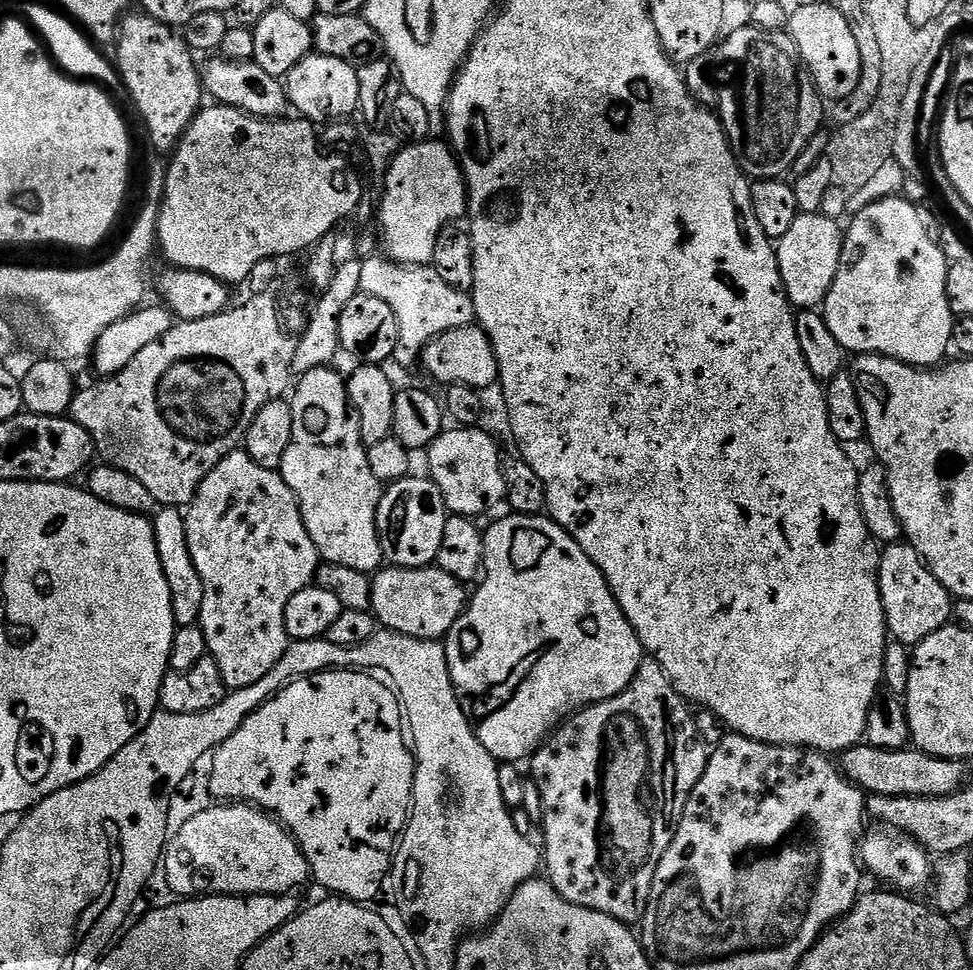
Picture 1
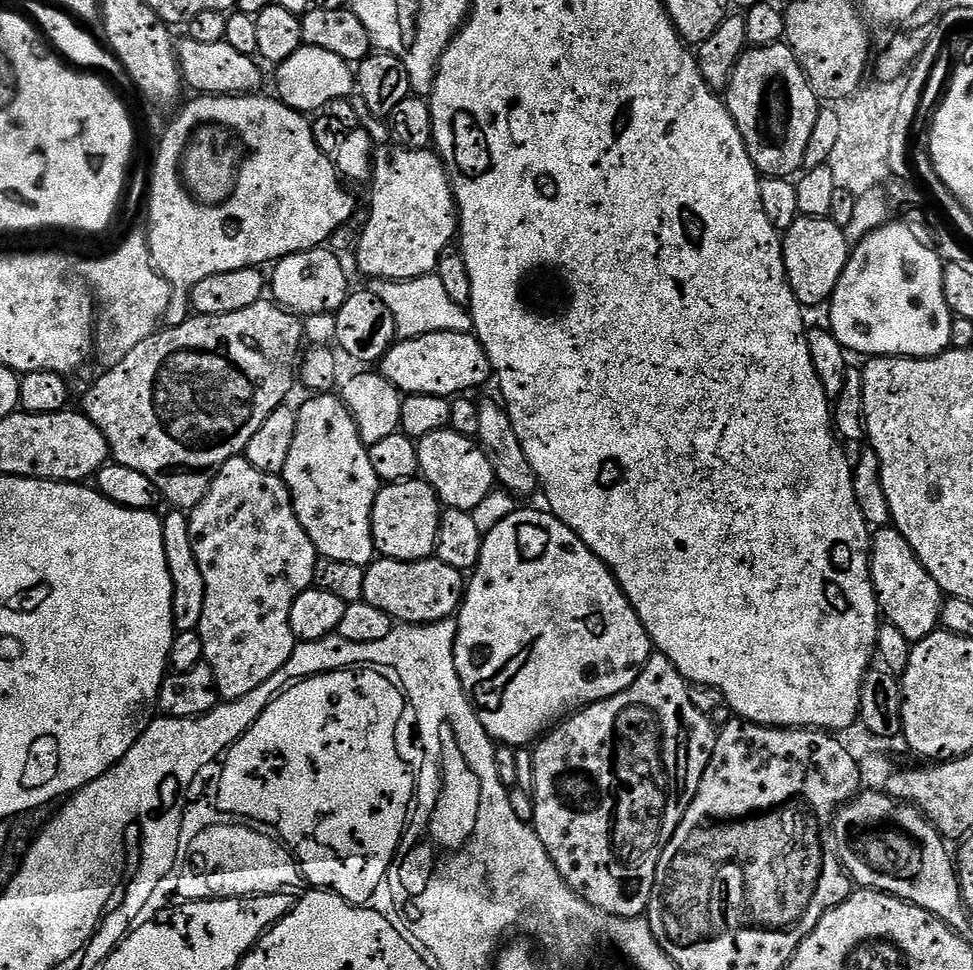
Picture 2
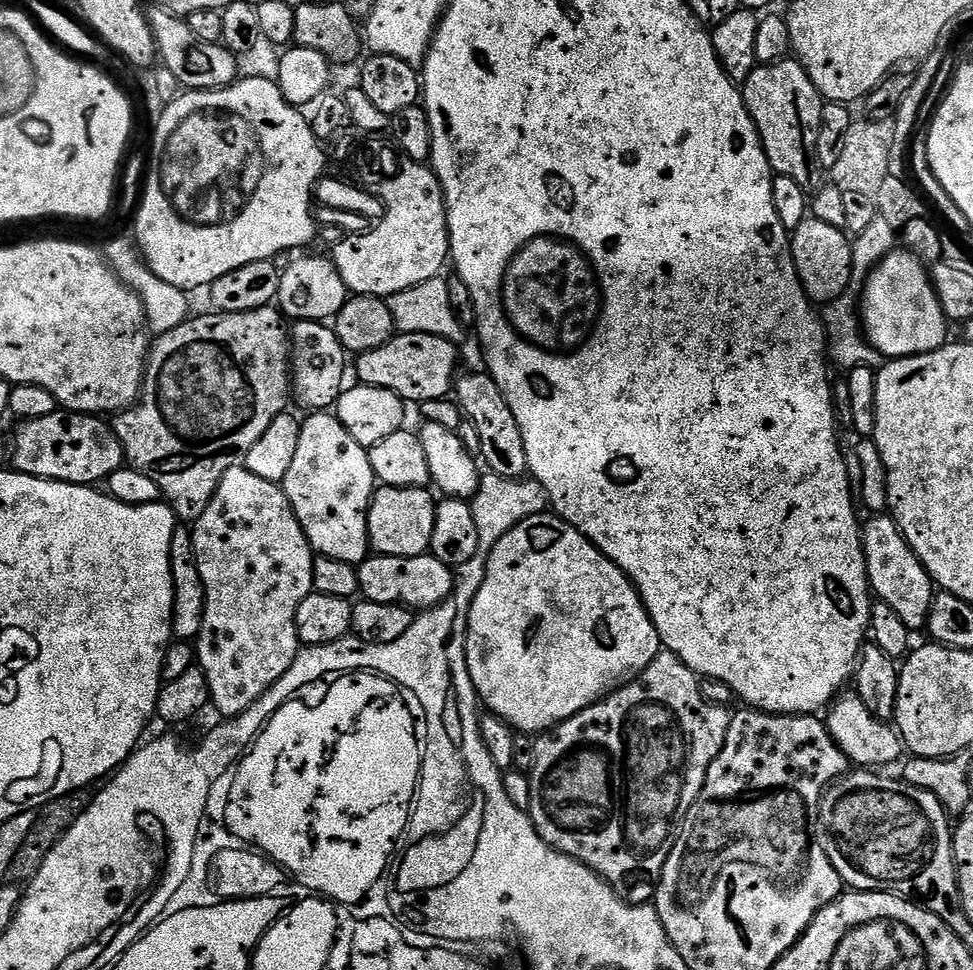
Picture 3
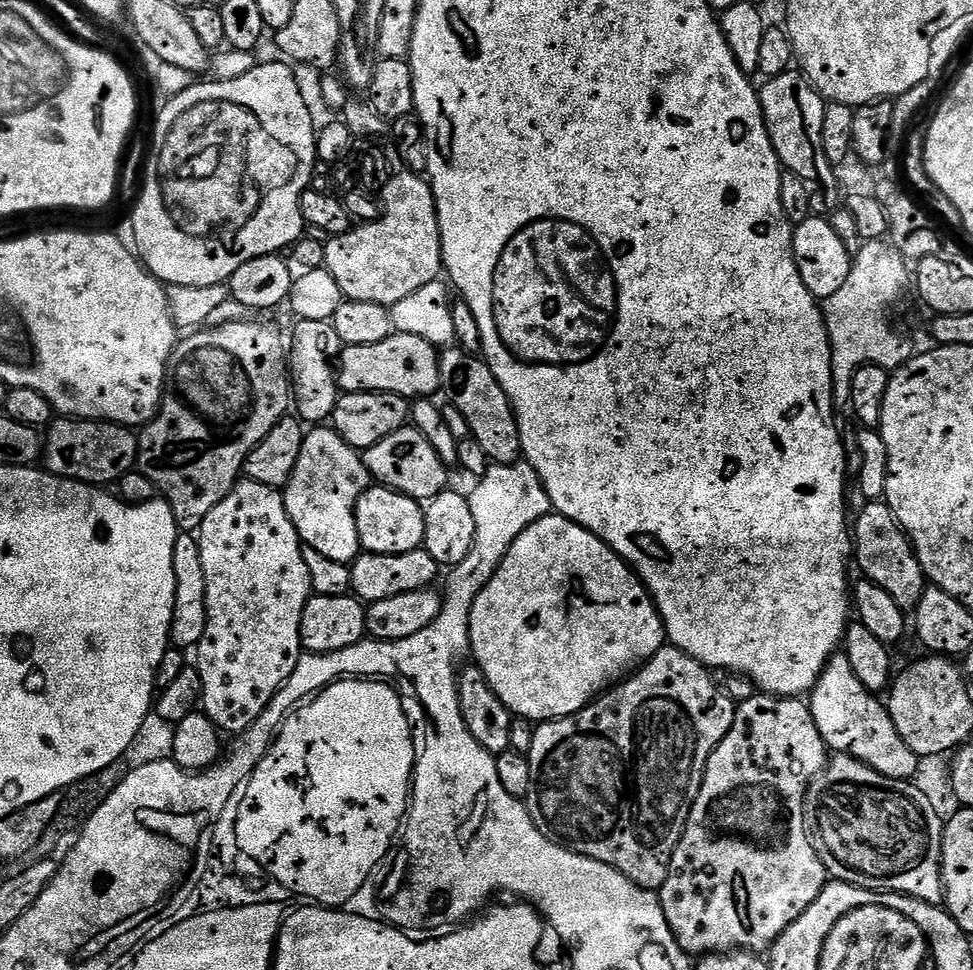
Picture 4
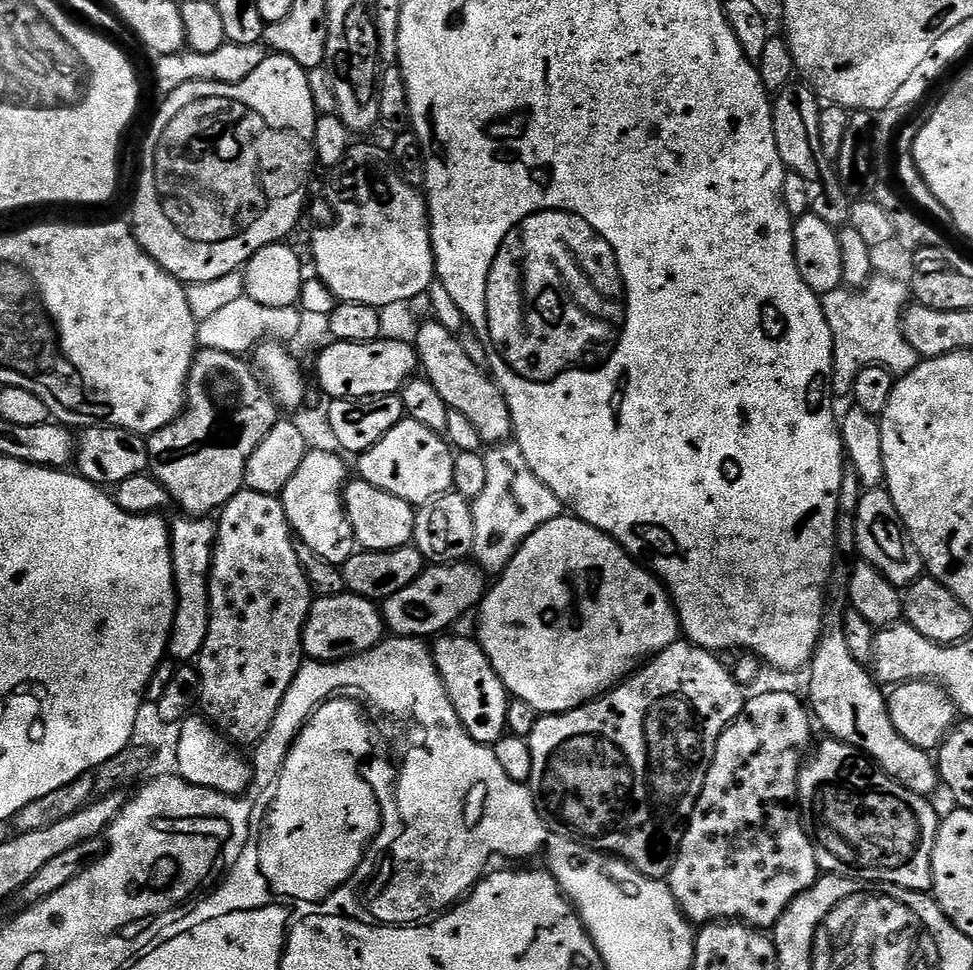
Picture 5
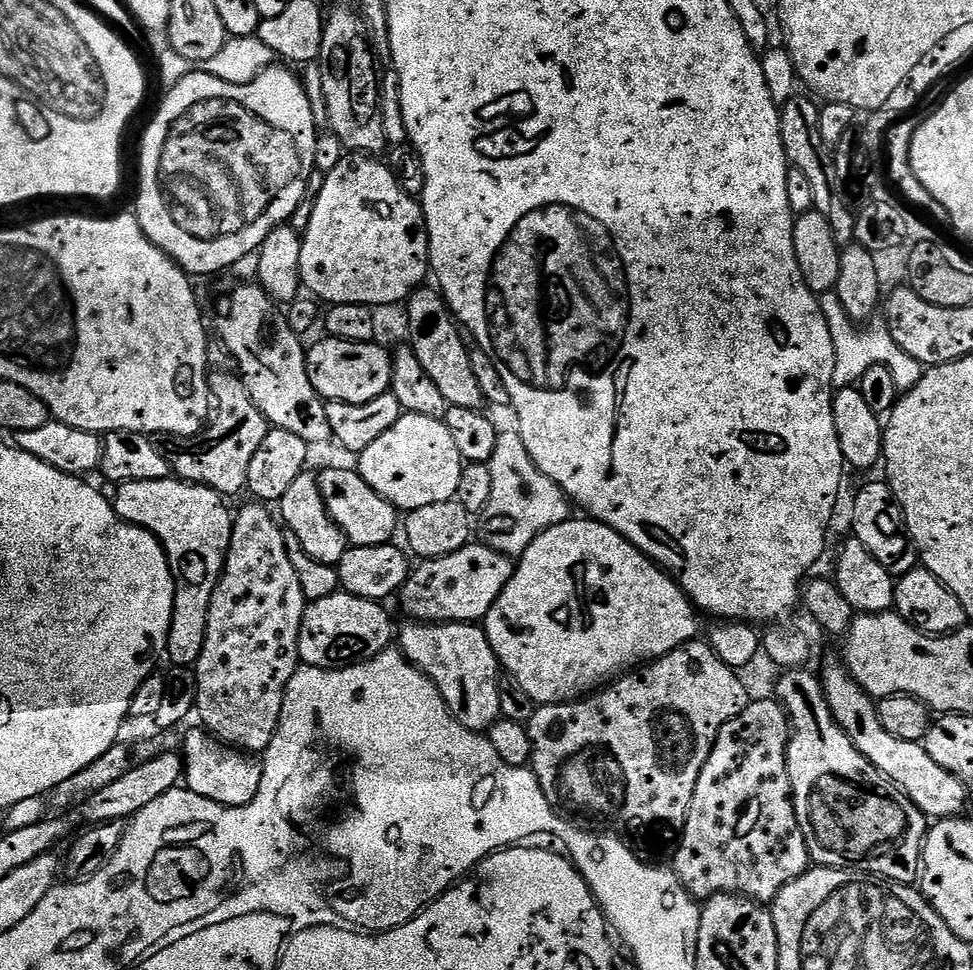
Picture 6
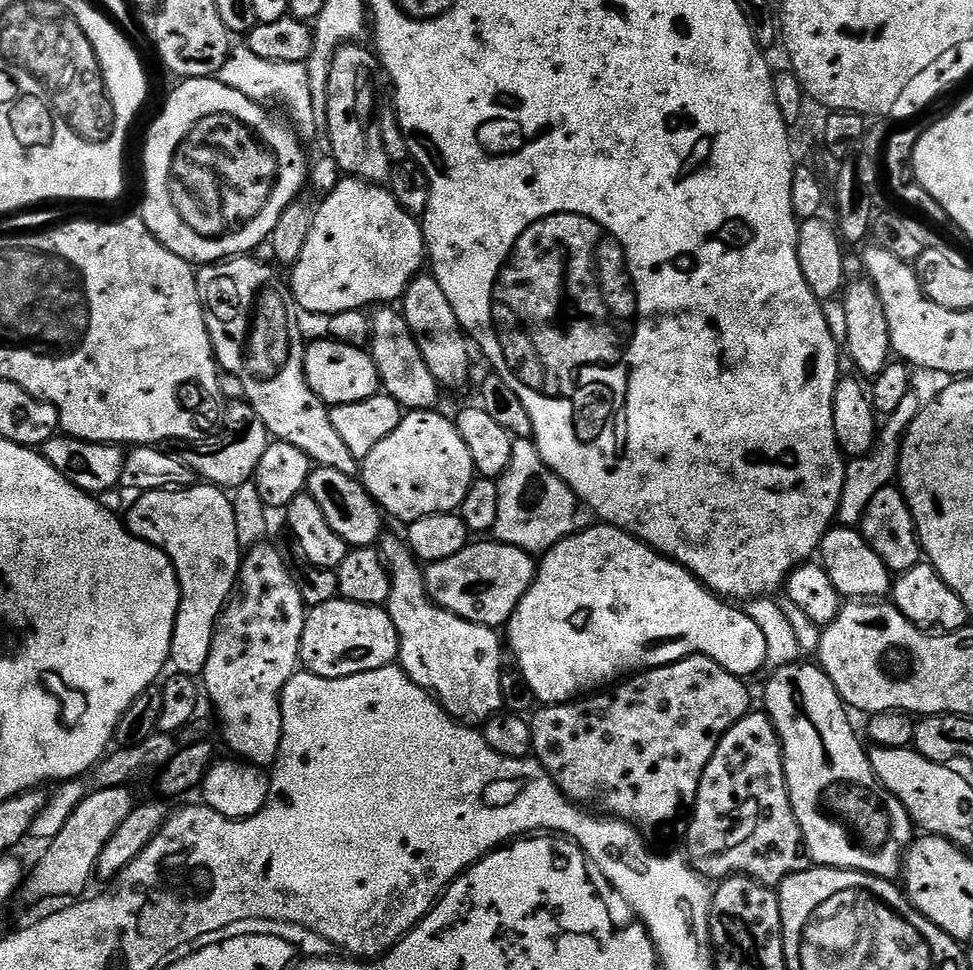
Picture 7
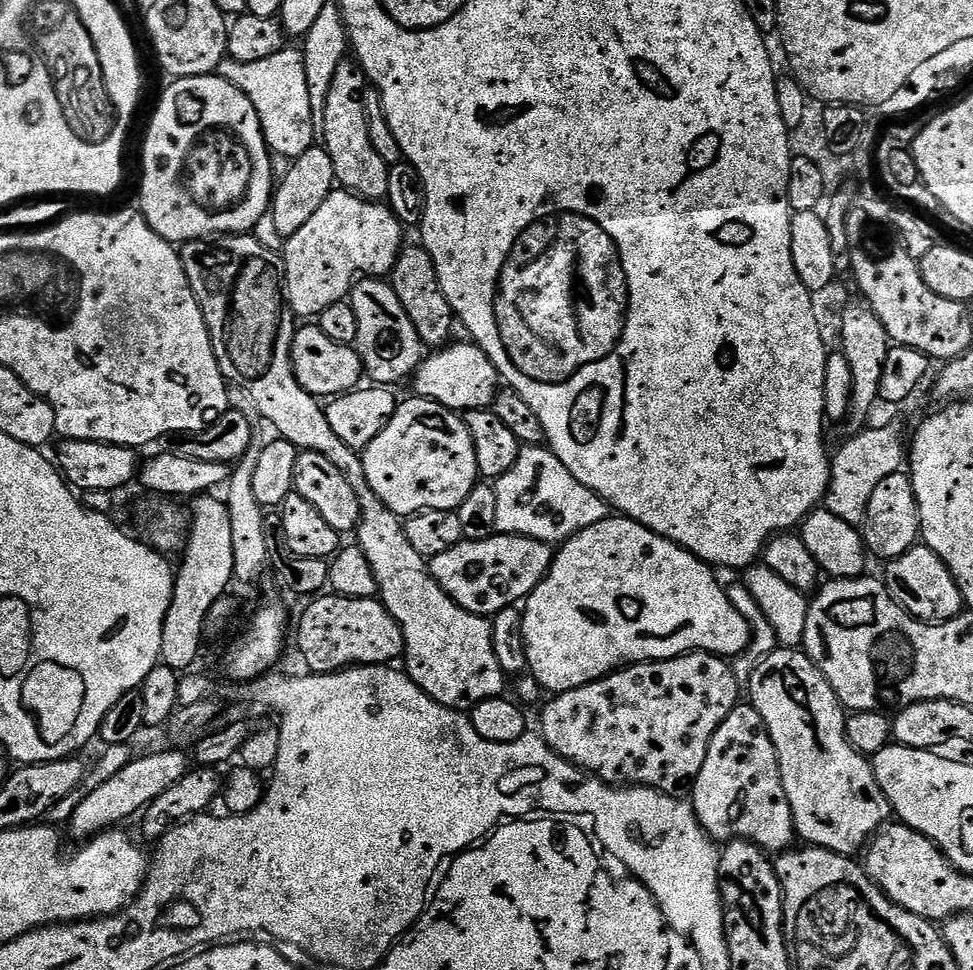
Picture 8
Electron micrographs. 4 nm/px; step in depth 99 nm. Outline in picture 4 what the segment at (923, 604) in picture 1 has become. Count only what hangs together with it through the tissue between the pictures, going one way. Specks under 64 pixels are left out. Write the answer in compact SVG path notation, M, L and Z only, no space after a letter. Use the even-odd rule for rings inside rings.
M868 502L863 505L860 517L854 520L854 560L860 563L860 568L865 577L873 580L905 614L915 613L918 602L922 598L926 587L924 568L920 565L920 559L916 557L916 549L912 547L896 516L884 502Z

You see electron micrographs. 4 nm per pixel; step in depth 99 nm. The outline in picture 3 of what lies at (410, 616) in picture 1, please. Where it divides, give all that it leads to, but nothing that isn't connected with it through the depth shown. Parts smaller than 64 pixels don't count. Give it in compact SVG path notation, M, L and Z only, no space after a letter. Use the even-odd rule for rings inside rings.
M379 554L369 555L358 566L360 573L359 595L370 602L386 602L387 604L403 604L404 607L413 610L427 610L438 606L450 594L452 589L453 569L446 566L446 562L438 562L430 554L423 556L382 556Z

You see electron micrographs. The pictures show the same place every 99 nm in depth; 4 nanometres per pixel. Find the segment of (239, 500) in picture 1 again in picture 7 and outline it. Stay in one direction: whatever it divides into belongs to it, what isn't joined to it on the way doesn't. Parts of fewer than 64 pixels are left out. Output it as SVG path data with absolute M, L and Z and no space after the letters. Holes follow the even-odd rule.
M256 543L243 553L240 561L240 579L220 611L212 635L210 654L202 673L202 688L216 707L216 716L224 727L222 736L233 755L257 767L268 768L275 763L282 734L280 694L288 679L296 675L300 664L300 643L306 605L298 586L275 543Z

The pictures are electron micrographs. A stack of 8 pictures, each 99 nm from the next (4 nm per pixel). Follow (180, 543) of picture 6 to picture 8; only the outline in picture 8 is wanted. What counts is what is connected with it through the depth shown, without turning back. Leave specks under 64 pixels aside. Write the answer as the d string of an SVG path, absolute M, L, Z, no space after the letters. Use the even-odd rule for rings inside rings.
M219 495L195 497L193 508L190 508L190 531L186 551L183 553L178 575L174 580L172 601L166 614L166 622L162 630L162 650L160 658L166 666L177 670L188 670L200 656L200 647L204 644L204 627L209 627L212 607L218 598L222 598L231 588L235 577L233 532L230 531L230 510Z

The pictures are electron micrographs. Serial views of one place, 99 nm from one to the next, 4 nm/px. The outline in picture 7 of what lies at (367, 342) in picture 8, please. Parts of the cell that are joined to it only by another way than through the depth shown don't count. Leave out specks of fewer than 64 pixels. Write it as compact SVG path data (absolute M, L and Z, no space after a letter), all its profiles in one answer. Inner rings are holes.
M380 306L375 309L372 321L372 339L370 351L372 361L380 375L383 391L394 397L404 410L432 410L442 395L442 389L434 374L430 374L430 366L426 366L426 358L422 358L422 350L418 350L418 342L404 321L403 315L392 306Z

